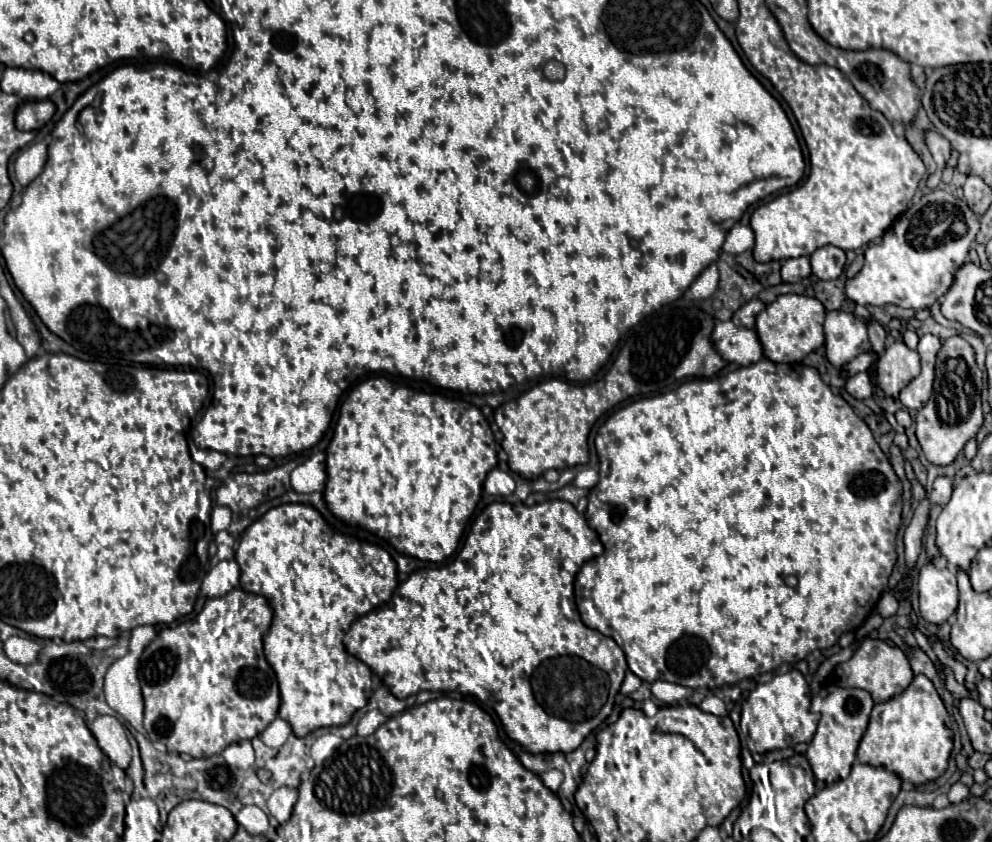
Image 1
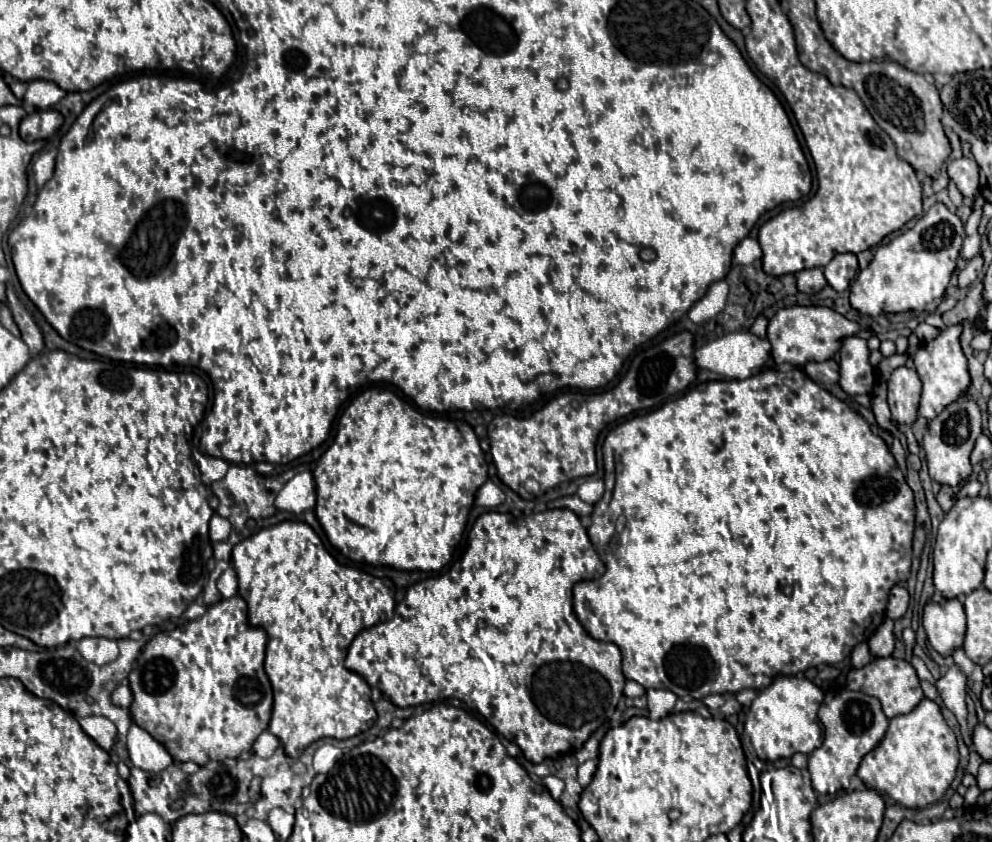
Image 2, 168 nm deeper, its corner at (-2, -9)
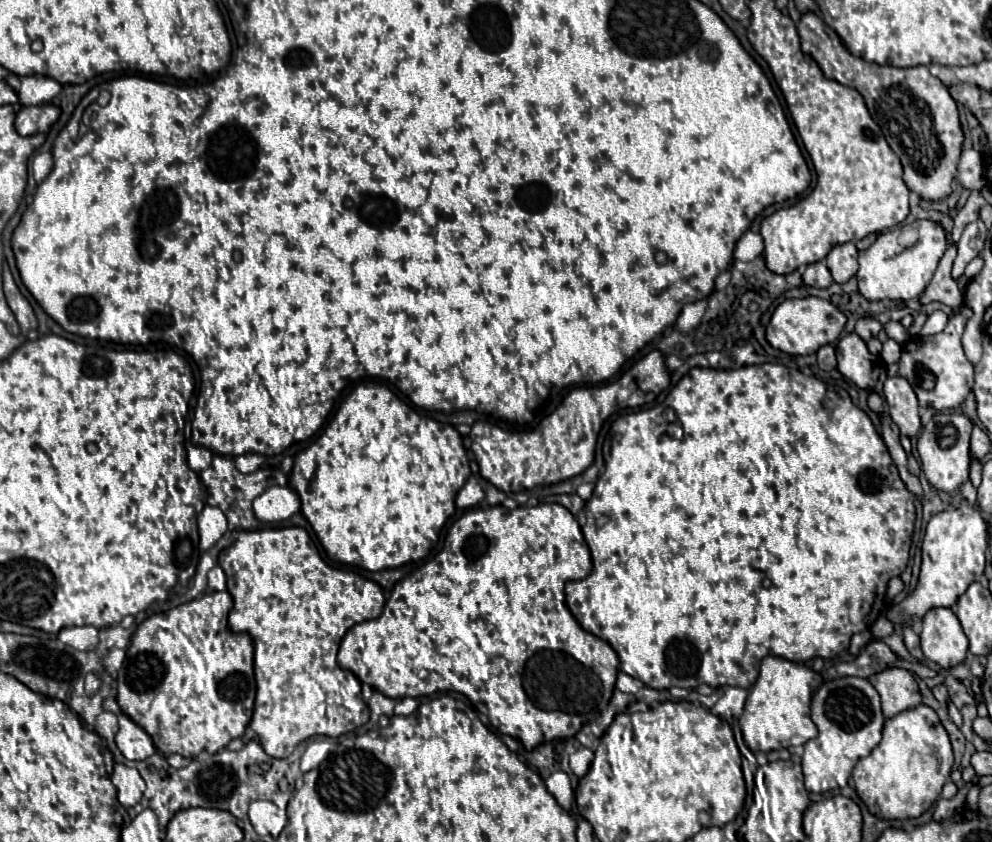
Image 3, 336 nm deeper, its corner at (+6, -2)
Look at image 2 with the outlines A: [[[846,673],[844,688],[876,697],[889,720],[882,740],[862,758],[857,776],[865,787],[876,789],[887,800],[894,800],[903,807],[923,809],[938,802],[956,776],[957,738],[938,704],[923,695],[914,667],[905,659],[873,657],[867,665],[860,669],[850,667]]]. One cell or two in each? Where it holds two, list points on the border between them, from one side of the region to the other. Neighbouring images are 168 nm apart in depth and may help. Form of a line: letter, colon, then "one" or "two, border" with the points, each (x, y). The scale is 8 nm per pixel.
A: two, border (924, 697), (907, 713), (897, 714), (888, 719)

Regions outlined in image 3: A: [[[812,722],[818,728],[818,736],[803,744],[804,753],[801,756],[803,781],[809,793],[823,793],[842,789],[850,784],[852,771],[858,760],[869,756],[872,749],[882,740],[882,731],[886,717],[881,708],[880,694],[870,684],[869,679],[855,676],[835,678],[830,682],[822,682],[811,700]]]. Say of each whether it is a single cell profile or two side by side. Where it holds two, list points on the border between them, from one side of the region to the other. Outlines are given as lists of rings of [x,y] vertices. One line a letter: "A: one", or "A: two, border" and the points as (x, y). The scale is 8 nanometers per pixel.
A: one

